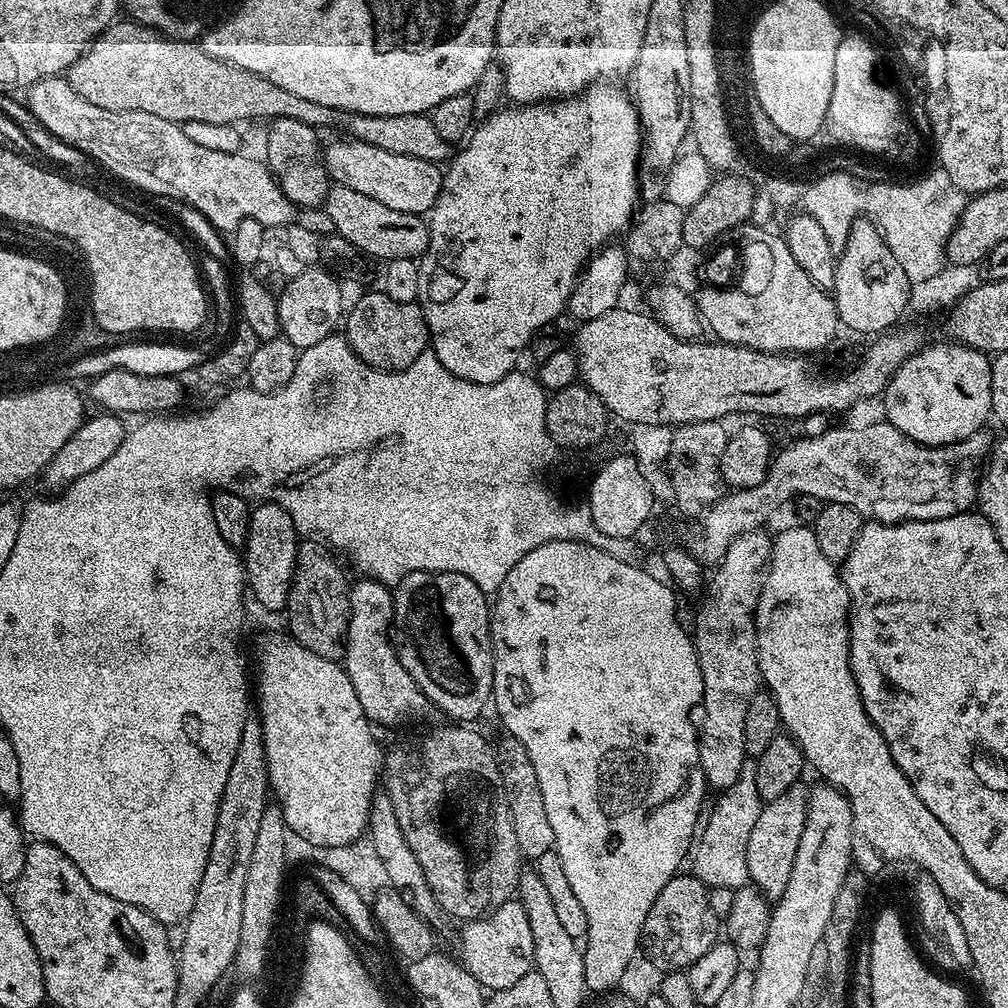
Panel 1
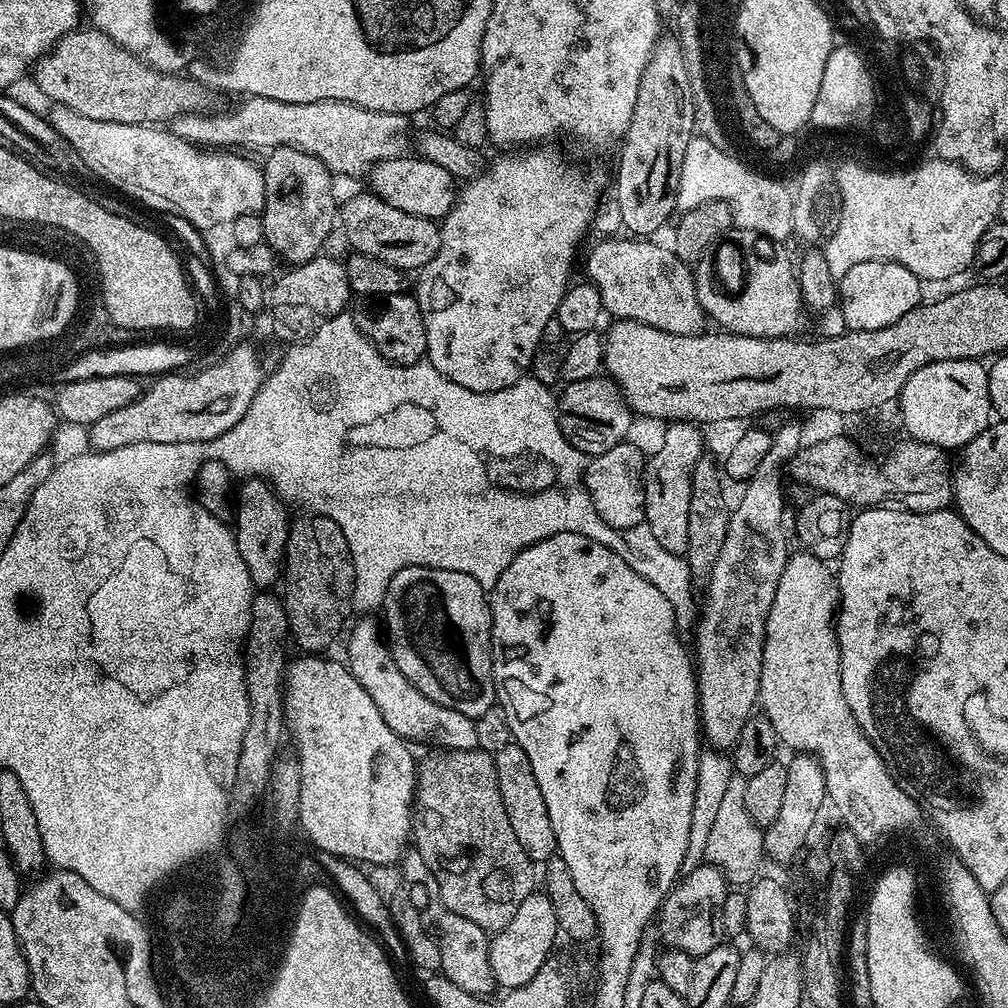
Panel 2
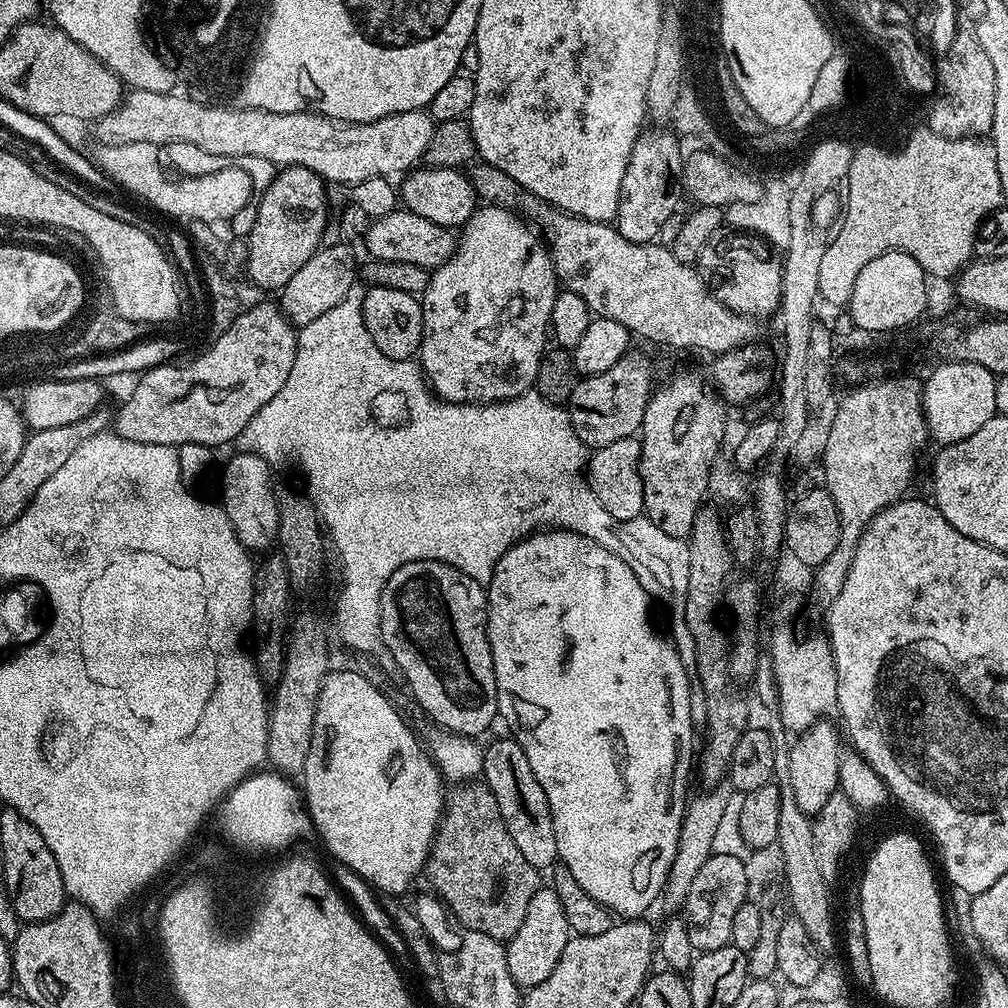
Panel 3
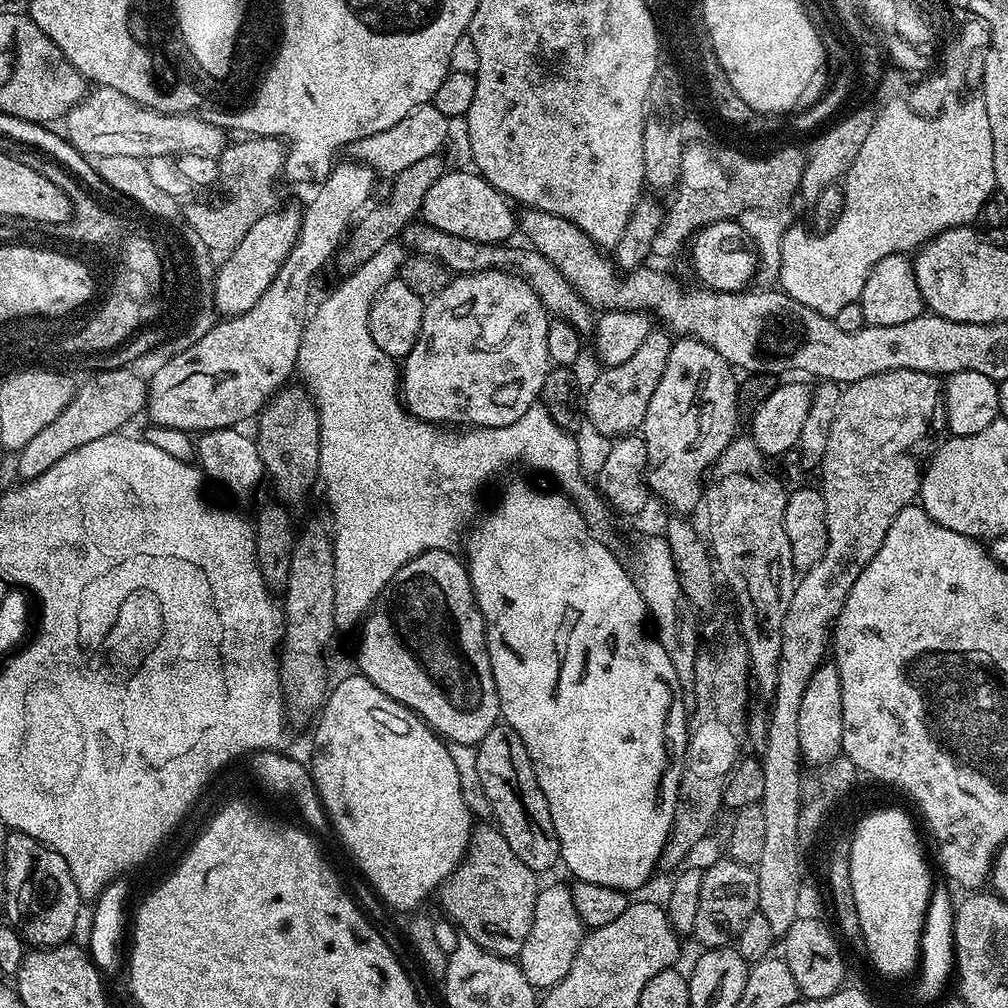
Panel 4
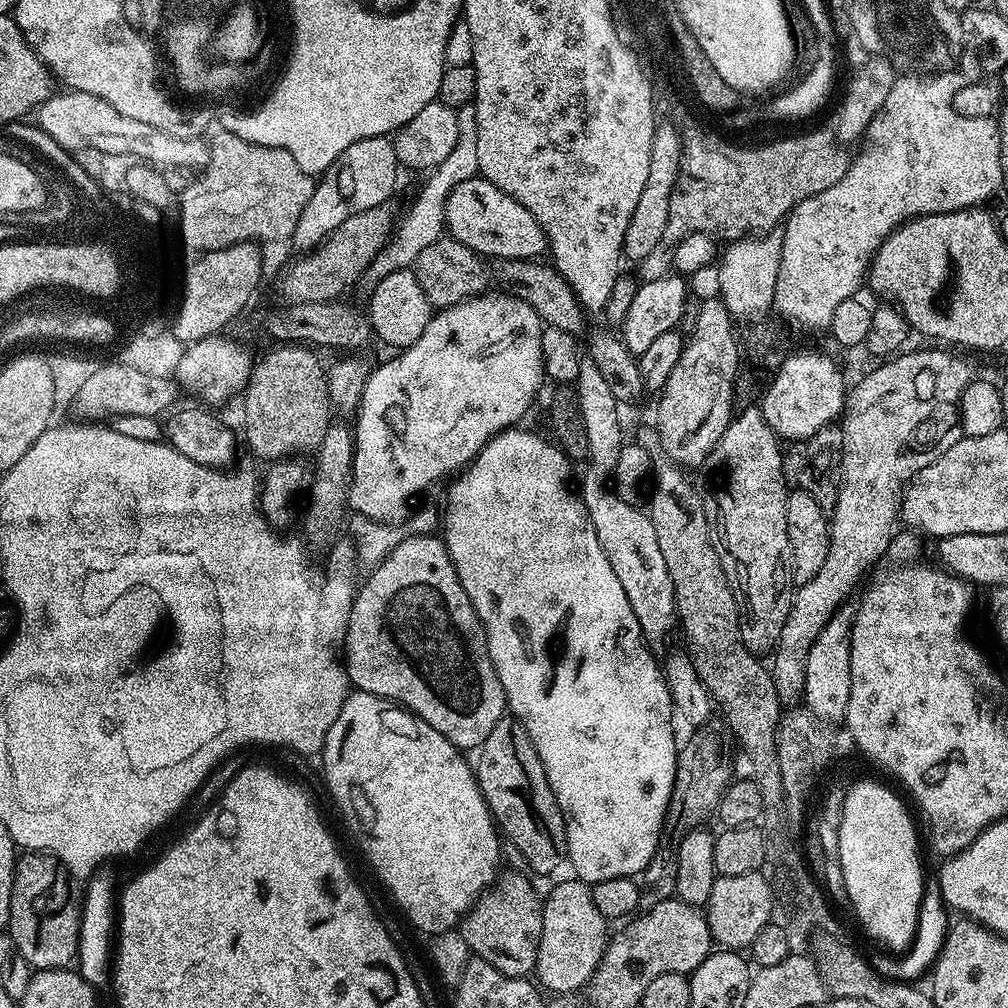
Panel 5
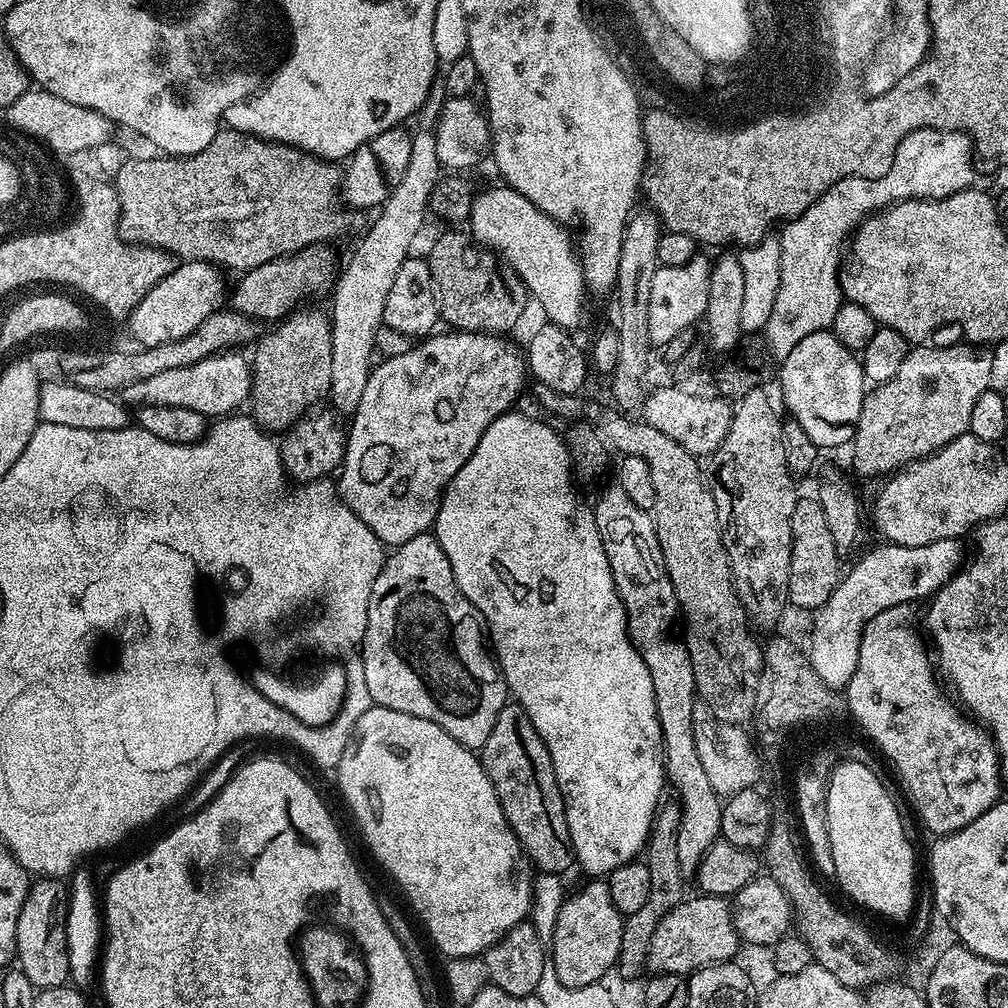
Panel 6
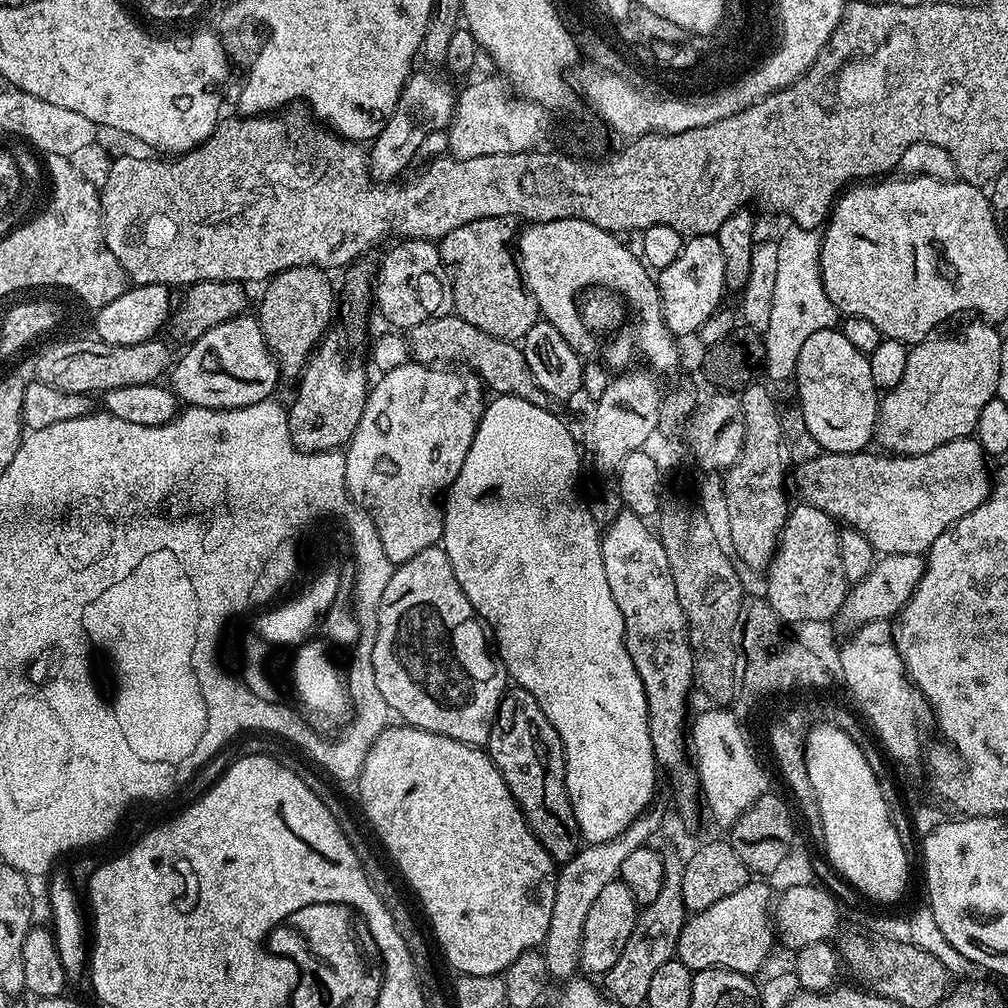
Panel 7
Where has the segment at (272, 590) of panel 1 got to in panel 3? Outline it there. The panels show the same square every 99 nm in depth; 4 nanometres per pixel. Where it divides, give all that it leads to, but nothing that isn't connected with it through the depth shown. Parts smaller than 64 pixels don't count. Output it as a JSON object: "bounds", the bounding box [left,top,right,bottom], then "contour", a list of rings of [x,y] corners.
{"bounds":[220,451,278,554],"contour":[[[237,451],[237,456],[232,456],[224,464],[224,481],[220,488],[224,491],[222,507],[226,518],[230,518],[230,526],[234,526],[234,534],[238,542],[247,548],[249,553],[264,554],[269,551],[271,544],[278,540],[278,496],[272,493],[272,472],[269,461],[263,460],[258,454]]]}

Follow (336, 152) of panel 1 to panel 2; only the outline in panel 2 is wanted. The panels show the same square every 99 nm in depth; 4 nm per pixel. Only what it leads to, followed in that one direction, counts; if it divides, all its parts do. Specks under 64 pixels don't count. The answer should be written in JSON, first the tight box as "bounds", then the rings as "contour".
{"bounds":[367,154,458,222],"contour":[[[415,154],[395,156],[372,165],[367,173],[371,191],[378,198],[382,198],[390,206],[398,210],[406,210],[406,214],[418,214],[427,220],[437,222],[443,218],[456,201],[458,181],[455,176],[446,174],[442,166],[434,166],[434,162],[421,160]]]}

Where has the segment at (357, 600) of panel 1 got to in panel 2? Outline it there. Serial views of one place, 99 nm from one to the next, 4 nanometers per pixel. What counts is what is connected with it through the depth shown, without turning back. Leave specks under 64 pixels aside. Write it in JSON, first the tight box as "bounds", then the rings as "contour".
{"bounds":[346,617,480,750],"contour":[[[363,617],[352,630],[346,648],[346,666],[351,670],[359,684],[373,699],[375,706],[381,711],[386,726],[390,727],[407,743],[434,744],[440,750],[450,749],[468,750],[479,747],[480,734],[476,726],[477,721],[466,714],[426,698],[402,674],[398,664],[394,662],[391,649],[385,642],[381,625],[372,620],[373,617]]]}

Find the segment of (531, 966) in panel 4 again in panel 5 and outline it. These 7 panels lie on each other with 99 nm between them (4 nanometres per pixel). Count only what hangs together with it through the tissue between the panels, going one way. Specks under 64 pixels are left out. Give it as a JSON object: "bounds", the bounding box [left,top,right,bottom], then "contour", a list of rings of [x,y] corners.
{"bounds":[535,878,610,994],"contour":[[[575,878],[554,885],[548,896],[546,892],[542,903],[542,938],[538,942],[535,979],[541,989],[549,988],[552,994],[576,994],[592,979],[600,965],[610,939],[609,921],[598,914],[591,887]]]}

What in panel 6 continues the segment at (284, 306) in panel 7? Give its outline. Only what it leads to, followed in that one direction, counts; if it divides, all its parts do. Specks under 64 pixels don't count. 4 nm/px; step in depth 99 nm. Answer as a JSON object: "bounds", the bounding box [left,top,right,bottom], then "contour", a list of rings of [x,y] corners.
{"bounds":[250,306,332,434],"contour":[[[301,306],[296,309],[295,312],[288,313],[283,320],[279,321],[275,326],[269,327],[267,331],[256,340],[254,344],[256,353],[251,353],[250,363],[252,366],[252,395],[250,397],[250,415],[265,432],[269,434],[283,434],[288,429],[293,428],[297,422],[302,419],[303,416],[307,416],[309,412],[313,411],[321,403],[320,399],[325,399],[326,394],[331,393],[332,387],[330,386],[330,354],[332,353],[332,322],[327,311],[324,312],[320,308],[307,308],[307,306]]]}

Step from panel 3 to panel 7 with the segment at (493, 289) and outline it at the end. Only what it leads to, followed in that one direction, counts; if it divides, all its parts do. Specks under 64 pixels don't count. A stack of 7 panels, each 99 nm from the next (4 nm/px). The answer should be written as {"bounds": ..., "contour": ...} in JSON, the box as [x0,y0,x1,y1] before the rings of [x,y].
{"bounds":[344,362,486,566],"contour":[[[409,362],[383,373],[379,377],[381,380],[377,384],[375,381],[369,387],[366,406],[362,410],[362,422],[358,422],[358,430],[354,430],[351,440],[346,445],[344,465],[346,466],[348,495],[367,512],[369,518],[374,522],[374,526],[378,530],[378,538],[382,538],[382,550],[386,552],[386,558],[393,566],[404,564],[410,558],[414,558],[414,554],[422,554],[422,550],[435,548],[441,543],[444,534],[444,509],[440,499],[451,488],[454,478],[458,478],[458,470],[462,466],[462,462],[466,462],[466,454],[470,454],[470,442],[474,442],[474,434],[478,430],[486,407],[486,388],[475,371],[455,372],[455,370],[457,369],[452,366],[433,366]]]}

